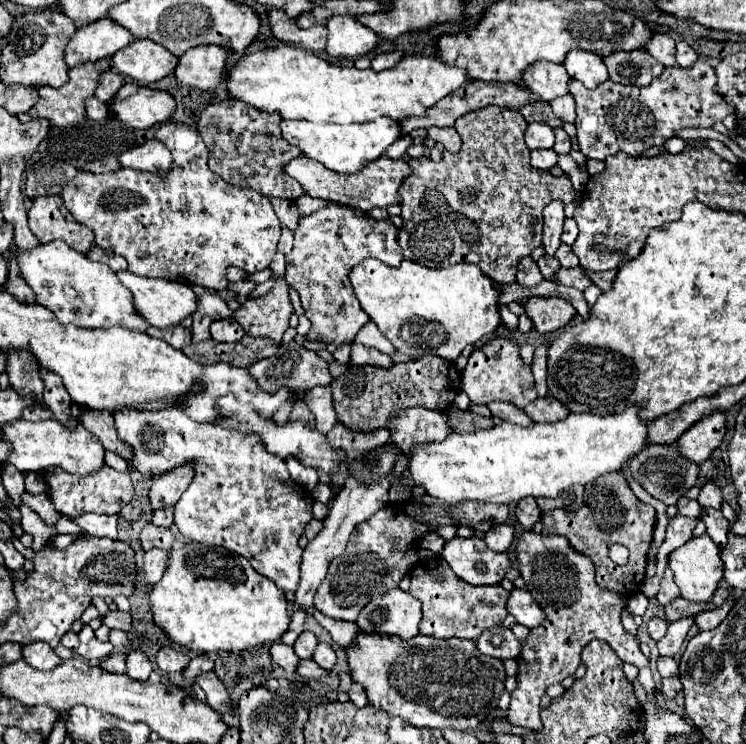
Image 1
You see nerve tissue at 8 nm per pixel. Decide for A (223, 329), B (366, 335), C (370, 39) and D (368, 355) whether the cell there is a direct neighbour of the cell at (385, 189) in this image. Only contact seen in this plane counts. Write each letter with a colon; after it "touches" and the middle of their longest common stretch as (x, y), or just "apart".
A: apart
B: apart
C: apart
D: apart

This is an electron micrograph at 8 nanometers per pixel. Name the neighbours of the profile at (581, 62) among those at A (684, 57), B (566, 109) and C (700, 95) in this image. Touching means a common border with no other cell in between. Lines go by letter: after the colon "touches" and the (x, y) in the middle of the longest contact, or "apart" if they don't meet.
A: apart
B: apart
C: touches (586, 86)

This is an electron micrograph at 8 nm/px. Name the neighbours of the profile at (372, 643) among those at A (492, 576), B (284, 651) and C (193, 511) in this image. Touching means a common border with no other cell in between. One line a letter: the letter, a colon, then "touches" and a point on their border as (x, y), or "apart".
A: apart
B: apart
C: apart

